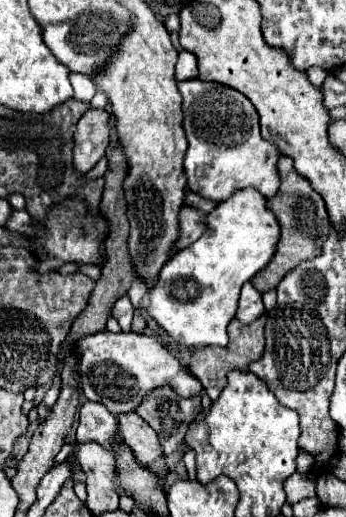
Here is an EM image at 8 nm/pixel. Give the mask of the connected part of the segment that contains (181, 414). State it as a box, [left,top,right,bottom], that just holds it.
[138,386,200,454]

